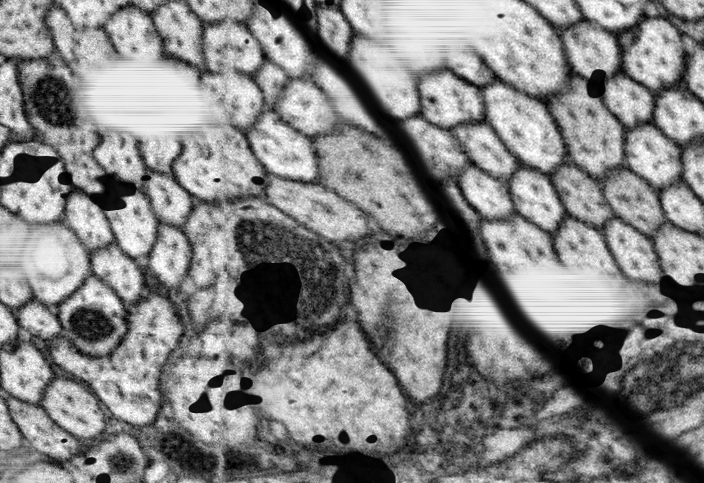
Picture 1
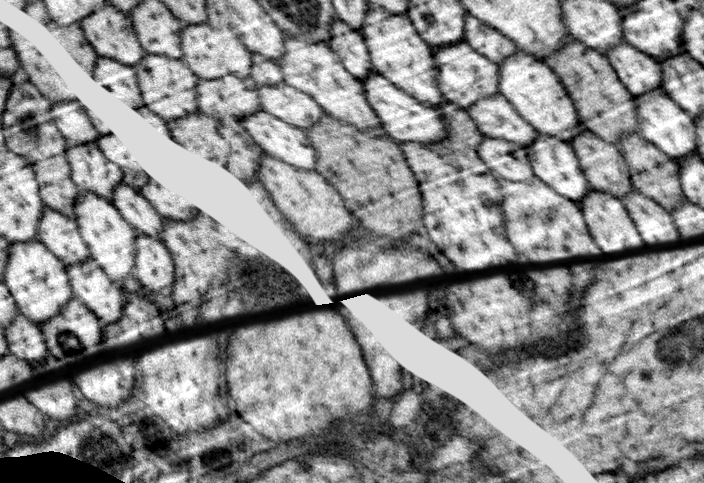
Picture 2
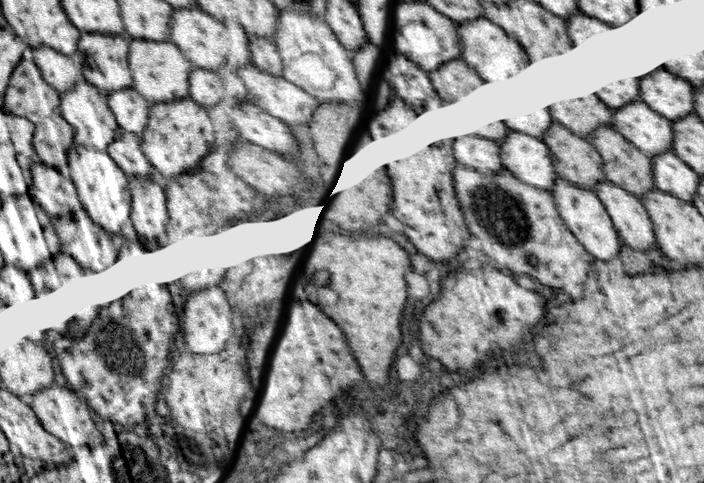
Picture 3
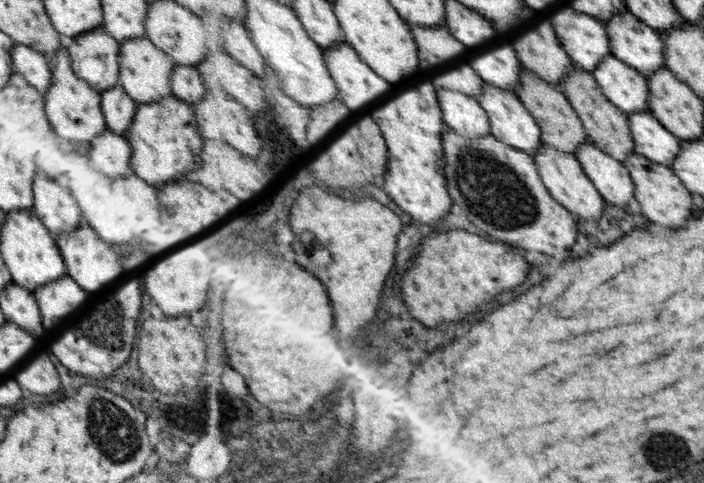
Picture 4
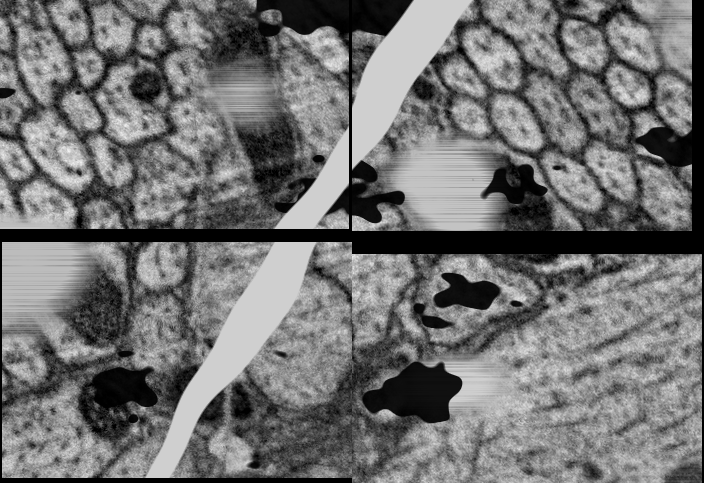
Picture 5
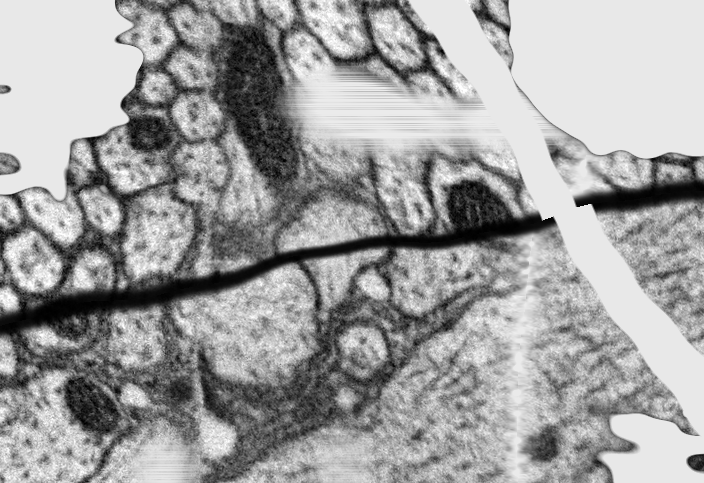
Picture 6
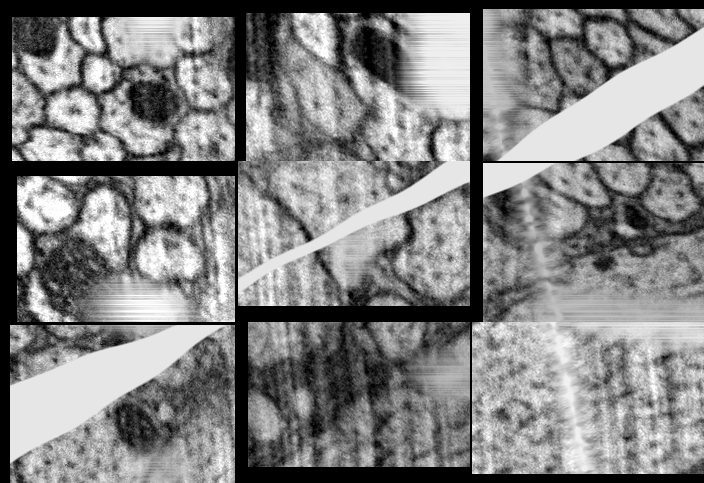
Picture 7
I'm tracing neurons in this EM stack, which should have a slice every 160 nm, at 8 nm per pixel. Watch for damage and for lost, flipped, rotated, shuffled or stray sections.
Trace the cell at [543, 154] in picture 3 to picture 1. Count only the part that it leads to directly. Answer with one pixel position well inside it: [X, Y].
[535, 196]

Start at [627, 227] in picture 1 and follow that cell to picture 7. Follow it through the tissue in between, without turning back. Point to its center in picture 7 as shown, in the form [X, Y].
[624, 171]

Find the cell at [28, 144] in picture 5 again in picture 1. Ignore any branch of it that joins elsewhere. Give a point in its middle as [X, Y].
[135, 227]

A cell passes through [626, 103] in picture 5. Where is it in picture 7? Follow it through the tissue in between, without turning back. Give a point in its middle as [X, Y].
[611, 41]

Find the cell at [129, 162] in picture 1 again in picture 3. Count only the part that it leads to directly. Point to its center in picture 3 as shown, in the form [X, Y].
[83, 107]

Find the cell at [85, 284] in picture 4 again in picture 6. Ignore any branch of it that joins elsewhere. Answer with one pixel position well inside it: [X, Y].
[33, 266]

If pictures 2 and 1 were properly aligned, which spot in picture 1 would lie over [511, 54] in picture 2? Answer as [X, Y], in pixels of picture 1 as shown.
[484, 67]

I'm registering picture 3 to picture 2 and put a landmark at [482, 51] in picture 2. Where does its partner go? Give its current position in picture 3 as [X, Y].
[450, 20]

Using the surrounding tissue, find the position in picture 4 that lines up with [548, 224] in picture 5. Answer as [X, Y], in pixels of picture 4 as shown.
[536, 214]

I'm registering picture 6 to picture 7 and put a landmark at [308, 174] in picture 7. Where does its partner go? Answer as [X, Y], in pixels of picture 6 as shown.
[304, 219]

